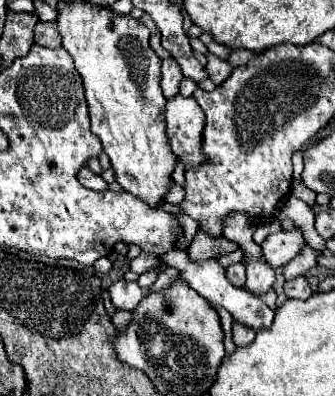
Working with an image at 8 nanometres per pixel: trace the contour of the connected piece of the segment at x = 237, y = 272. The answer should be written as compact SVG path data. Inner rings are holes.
M234 263L226 269L226 277L230 279L232 285L236 287L244 287L244 281L246 281L246 269L244 269L244 263Z

